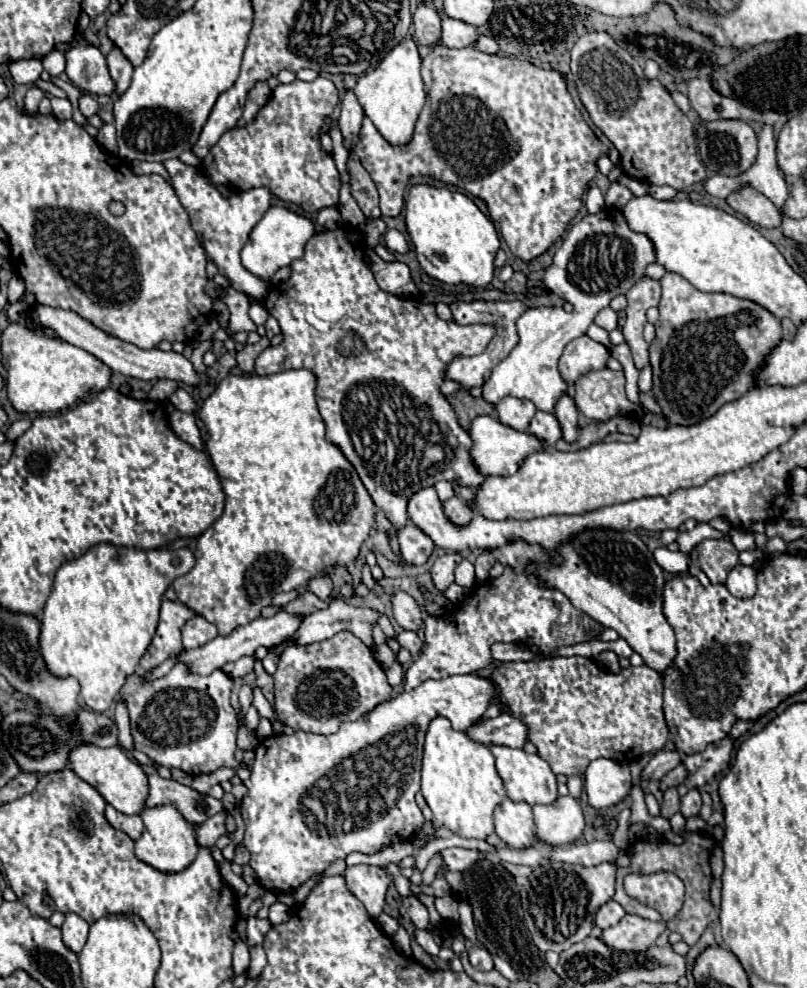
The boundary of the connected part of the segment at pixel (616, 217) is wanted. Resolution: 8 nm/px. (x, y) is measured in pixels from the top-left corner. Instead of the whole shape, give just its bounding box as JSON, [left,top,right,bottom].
[482,210,656,414]

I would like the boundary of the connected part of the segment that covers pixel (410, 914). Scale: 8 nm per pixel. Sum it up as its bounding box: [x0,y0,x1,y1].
[402,898,428,928]

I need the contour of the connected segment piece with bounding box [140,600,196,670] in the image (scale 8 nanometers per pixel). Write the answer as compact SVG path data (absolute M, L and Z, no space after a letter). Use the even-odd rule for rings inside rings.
M164 600L162 608L160 608L160 620L158 620L158 628L156 634L148 646L148 650L144 652L140 666L144 666L144 670L152 670L158 664L162 664L164 660L176 656L182 648L180 642L180 628L192 618L196 616L194 610L190 610L188 606L184 606L178 600Z

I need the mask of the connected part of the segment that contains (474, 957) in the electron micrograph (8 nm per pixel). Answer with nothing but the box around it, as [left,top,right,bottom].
[468,944,494,972]

